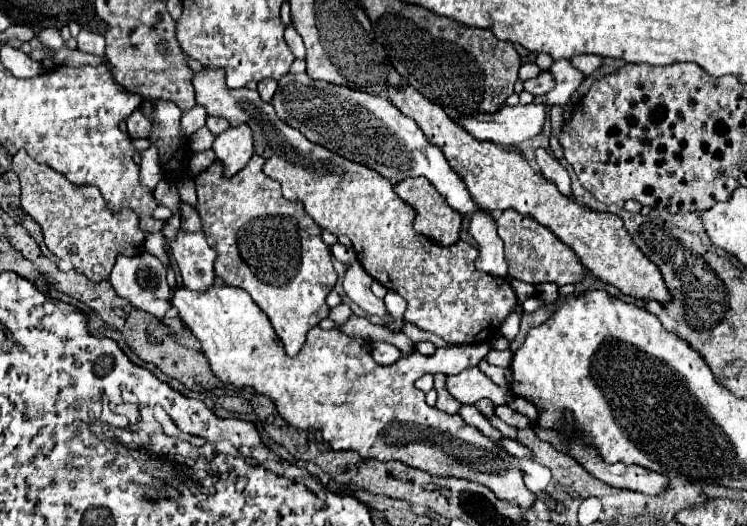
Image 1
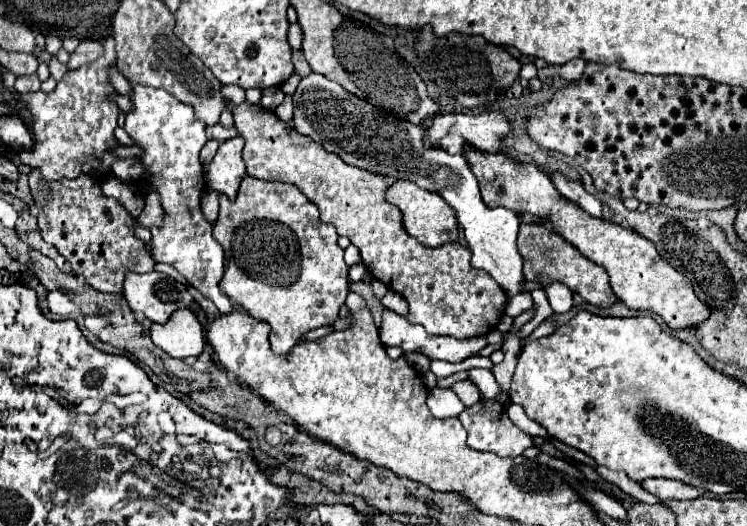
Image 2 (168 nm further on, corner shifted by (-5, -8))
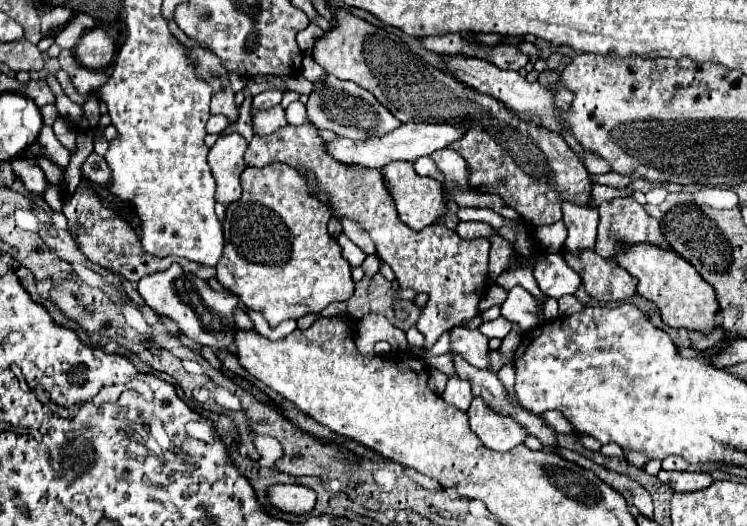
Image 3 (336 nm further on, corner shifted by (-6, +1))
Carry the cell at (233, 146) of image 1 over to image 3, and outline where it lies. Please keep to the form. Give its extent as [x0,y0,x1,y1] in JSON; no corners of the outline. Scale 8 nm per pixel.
[209,132,247,206]

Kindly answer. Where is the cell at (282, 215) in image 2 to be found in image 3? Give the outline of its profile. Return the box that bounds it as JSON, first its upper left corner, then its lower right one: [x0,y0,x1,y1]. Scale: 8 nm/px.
[217,162,355,326]

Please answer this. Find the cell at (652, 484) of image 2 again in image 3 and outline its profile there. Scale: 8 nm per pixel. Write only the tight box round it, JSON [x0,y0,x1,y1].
[661,470,713,492]

